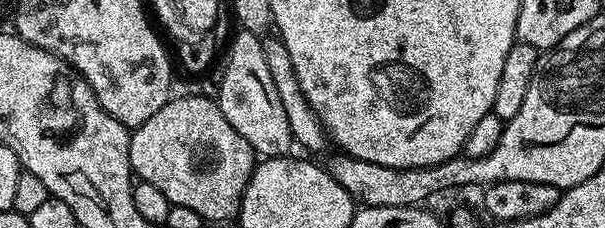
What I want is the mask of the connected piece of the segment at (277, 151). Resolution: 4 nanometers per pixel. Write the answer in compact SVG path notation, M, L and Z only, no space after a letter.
M238 30L236 34L229 43L229 56L225 59L225 72L221 75L221 88L215 94L215 102L235 133L239 133L258 156L288 156L292 152L289 150L295 147L291 125L287 125L287 112L283 110L275 81L271 81L271 72L267 70L261 39L250 31Z

